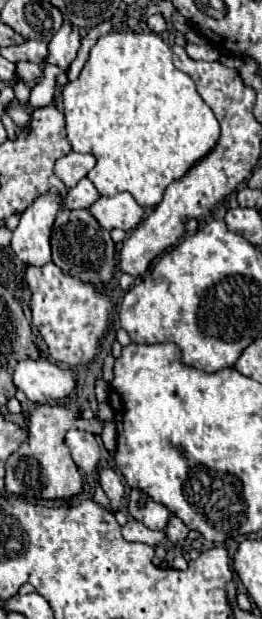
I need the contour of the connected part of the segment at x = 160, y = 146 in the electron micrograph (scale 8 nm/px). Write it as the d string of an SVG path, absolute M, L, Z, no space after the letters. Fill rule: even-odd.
M111 31L103 37L97 39L97 43L91 47L91 55L83 67L83 71L79 73L79 77L71 83L65 85L63 89L63 105L65 105L65 127L67 127L67 139L73 147L73 151L77 153L91 153L97 159L97 165L87 173L87 179L95 185L95 189L99 191L99 195L117 195L121 191L127 191L133 195L133 199L141 205L141 207L155 207L161 203L163 199L163 191L167 189L169 183L181 179L197 161L201 161L205 155L209 155L217 141L219 141L219 123L213 115L213 111L205 105L205 101L201 99L201 95L195 89L195 83L189 75L185 75L183 71L179 71L173 61L171 61L171 49L169 45L155 33L133 33L133 31Z

